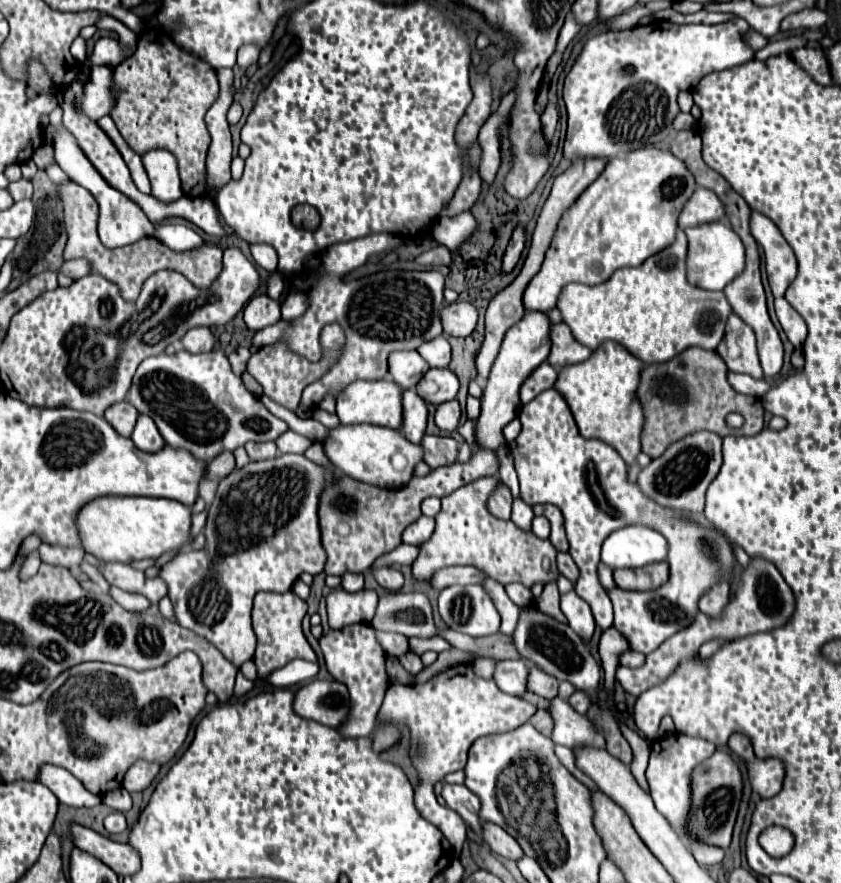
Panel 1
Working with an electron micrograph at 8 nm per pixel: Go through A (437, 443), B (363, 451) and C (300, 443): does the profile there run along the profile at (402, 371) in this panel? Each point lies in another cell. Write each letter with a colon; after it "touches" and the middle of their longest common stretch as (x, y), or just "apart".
A: apart
B: apart
C: apart

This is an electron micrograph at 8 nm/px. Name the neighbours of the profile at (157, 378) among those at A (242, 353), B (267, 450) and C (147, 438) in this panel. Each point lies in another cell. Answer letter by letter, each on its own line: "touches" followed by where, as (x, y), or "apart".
A: touches (231, 368)
B: touches (259, 441)
C: touches (155, 426)

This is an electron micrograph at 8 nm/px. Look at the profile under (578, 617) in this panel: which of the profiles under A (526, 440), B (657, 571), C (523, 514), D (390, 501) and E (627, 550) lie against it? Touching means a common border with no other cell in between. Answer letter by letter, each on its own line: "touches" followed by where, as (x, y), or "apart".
A: touches (587, 604)
B: apart
C: apart
D: apart
E: apart

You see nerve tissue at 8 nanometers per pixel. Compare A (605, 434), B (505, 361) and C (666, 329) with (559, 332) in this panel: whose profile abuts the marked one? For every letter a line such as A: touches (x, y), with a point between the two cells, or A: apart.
A: touches (577, 362)
B: touches (551, 342)
C: touches (575, 337)

